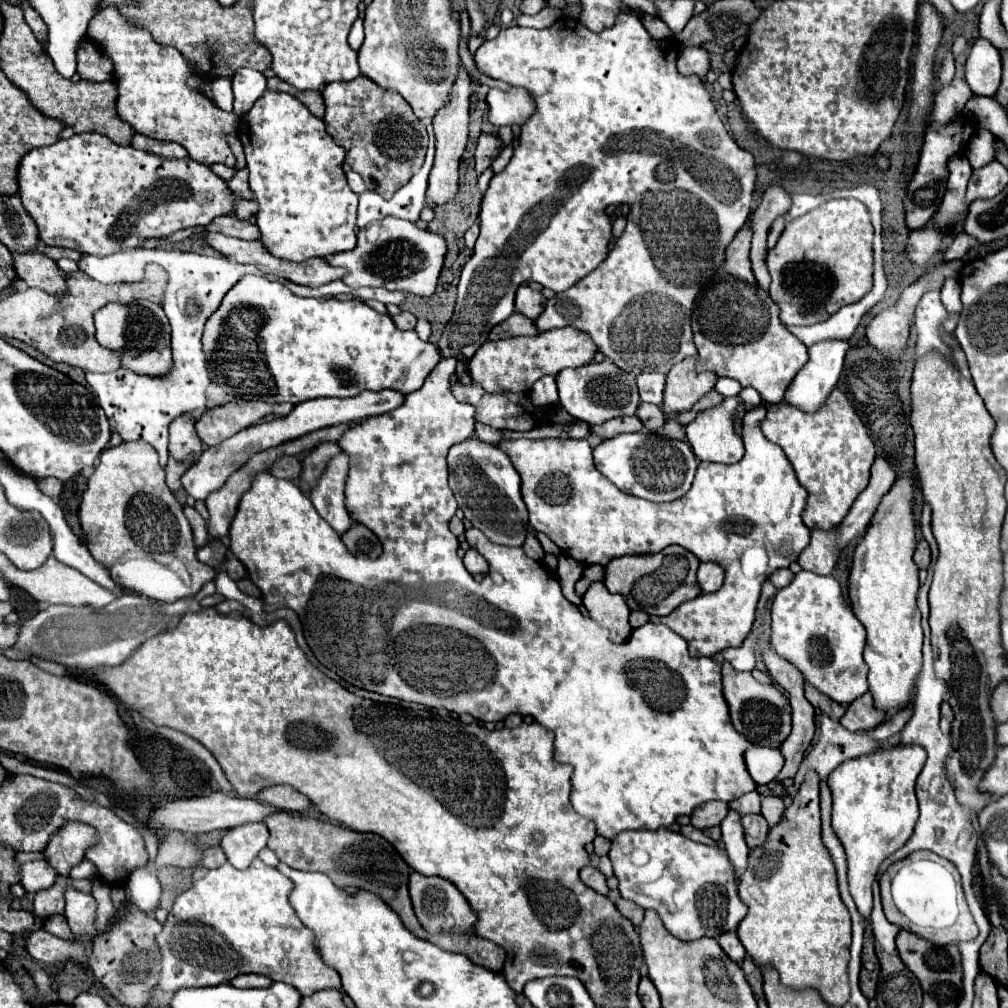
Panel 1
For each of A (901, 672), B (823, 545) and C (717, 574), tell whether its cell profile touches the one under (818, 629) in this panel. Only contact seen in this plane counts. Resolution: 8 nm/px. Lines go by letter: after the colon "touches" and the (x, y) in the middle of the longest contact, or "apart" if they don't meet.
A: touches (864, 646)
B: touches (816, 572)
C: apart

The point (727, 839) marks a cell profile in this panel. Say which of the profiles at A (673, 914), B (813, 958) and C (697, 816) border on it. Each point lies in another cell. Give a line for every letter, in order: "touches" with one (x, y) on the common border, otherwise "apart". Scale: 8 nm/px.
A: touches (730, 861)
B: touches (747, 865)
C: touches (724, 817)

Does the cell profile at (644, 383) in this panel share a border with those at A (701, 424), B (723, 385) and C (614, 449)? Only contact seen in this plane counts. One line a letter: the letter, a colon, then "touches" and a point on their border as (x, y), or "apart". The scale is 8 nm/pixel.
A: apart
B: apart
C: apart

